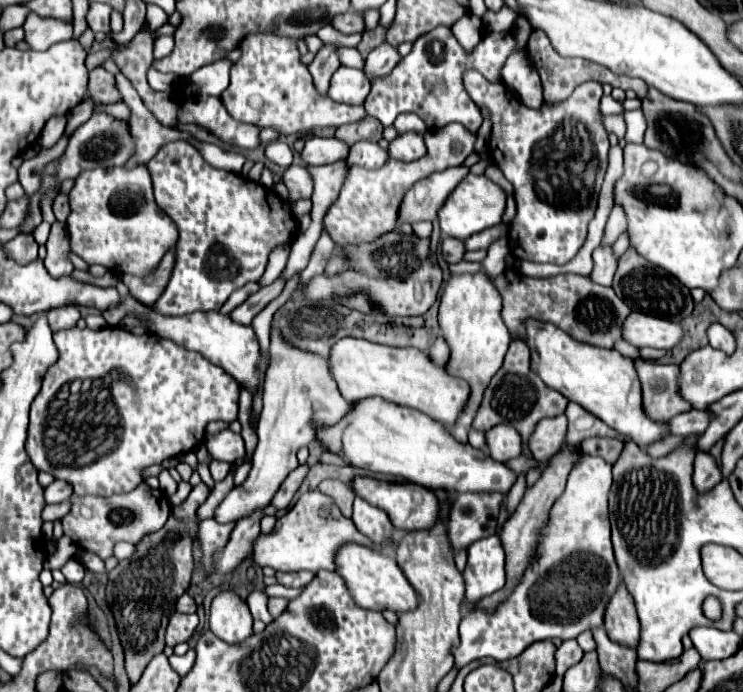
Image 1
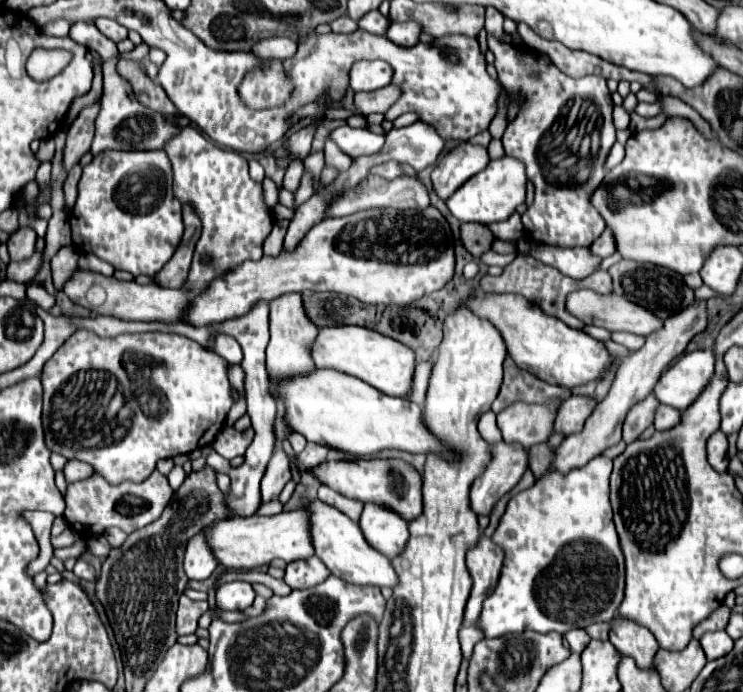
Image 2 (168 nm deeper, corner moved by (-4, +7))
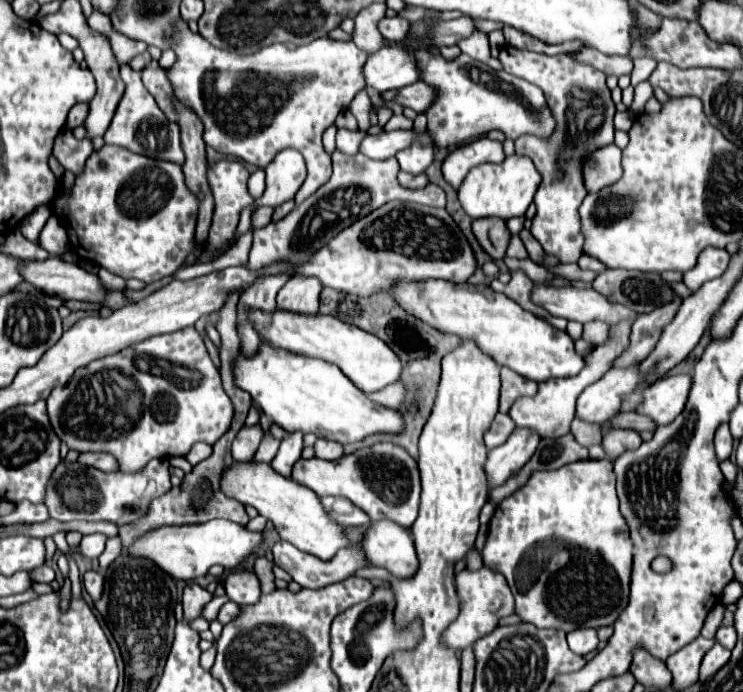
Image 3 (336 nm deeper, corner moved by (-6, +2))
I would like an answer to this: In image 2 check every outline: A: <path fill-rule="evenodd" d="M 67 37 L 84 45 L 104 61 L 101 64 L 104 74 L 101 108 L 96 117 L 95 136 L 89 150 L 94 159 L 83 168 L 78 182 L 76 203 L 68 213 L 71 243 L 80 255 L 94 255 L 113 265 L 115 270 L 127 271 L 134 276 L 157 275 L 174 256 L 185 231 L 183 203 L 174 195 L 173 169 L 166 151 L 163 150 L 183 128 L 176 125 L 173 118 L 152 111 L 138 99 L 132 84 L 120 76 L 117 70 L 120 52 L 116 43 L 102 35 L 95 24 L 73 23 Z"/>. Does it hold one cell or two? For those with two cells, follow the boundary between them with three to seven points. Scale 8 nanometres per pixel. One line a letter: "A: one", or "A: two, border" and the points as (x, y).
A: two, border (162, 150), (107, 149), (94, 156)

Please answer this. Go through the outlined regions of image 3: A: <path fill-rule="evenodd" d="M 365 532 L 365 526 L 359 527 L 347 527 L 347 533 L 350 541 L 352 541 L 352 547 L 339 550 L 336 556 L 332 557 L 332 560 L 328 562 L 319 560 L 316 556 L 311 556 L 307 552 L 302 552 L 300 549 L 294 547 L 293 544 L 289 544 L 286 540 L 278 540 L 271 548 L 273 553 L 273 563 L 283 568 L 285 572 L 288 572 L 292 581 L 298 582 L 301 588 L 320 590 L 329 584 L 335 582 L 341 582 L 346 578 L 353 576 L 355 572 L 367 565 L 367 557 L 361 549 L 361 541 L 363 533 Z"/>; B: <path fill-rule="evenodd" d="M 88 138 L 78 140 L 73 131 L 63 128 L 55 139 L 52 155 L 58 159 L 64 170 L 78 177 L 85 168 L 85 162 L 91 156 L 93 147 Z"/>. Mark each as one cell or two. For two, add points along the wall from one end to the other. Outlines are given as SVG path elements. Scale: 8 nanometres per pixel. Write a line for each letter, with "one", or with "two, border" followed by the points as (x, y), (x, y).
A: one
B: one

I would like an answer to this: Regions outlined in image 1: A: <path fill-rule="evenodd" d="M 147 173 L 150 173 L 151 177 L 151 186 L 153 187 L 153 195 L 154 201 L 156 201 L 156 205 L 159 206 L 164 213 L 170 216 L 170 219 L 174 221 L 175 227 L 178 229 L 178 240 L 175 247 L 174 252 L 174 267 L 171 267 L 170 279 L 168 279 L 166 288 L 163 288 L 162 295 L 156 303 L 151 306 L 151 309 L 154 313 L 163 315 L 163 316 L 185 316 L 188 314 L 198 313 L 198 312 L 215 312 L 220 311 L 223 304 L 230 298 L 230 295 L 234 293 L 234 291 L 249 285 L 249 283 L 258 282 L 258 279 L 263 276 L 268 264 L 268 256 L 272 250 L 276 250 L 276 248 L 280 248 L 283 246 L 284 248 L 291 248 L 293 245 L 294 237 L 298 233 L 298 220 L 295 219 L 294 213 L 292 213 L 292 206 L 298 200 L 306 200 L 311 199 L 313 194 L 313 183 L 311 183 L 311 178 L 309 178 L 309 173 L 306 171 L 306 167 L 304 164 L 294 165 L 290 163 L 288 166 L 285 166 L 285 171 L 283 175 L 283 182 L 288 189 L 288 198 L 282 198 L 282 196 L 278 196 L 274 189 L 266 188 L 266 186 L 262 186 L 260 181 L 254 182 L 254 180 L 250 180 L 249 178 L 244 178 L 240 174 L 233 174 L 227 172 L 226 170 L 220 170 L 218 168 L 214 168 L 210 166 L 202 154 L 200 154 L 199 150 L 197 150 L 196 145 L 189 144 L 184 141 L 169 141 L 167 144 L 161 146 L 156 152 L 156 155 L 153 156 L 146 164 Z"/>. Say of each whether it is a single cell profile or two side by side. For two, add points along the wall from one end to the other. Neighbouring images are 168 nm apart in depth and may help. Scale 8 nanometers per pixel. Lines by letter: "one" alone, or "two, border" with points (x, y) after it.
A: one

